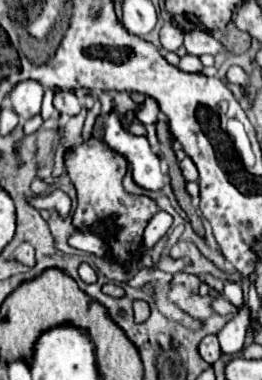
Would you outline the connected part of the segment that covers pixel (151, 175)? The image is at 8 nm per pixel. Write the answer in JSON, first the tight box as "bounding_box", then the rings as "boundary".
{"bounding_box":[104,112,164,190],"boundary":[[[112,112],[106,118],[106,134],[104,142],[118,154],[122,154],[130,168],[132,180],[146,190],[160,190],[164,186],[164,174],[160,166],[160,158],[150,150],[150,144],[144,136],[134,136],[122,128],[120,118]]]}

